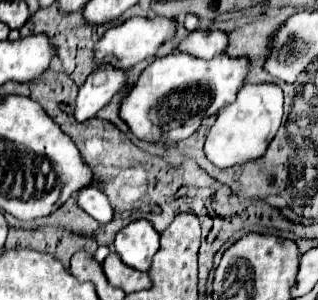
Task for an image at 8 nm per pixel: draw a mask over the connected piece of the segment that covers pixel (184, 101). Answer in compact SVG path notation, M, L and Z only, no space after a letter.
M193 30L179 42L175 54L155 58L121 100L119 118L129 126L133 136L143 142L161 142L165 146L179 144L199 128L203 118L213 116L223 106L231 104L237 90L243 86L249 62L247 58L229 58L221 54L225 46L227 34L221 30Z

